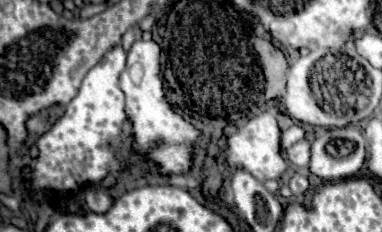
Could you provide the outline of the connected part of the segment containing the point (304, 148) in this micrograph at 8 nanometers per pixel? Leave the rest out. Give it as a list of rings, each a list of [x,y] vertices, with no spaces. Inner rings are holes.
[[[300,140],[286,150],[286,160],[292,166],[308,166],[310,160],[310,140]]]

